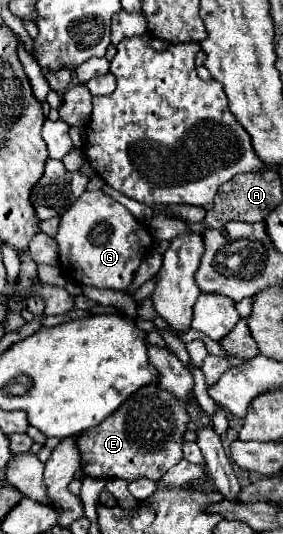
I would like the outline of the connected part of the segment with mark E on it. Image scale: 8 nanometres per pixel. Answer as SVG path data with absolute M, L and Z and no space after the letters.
M150 384L126 400L102 424L76 436L82 456L82 470L94 478L124 478L126 482L138 478L160 480L168 468L182 460L182 434L190 422L184 404L172 394Z

